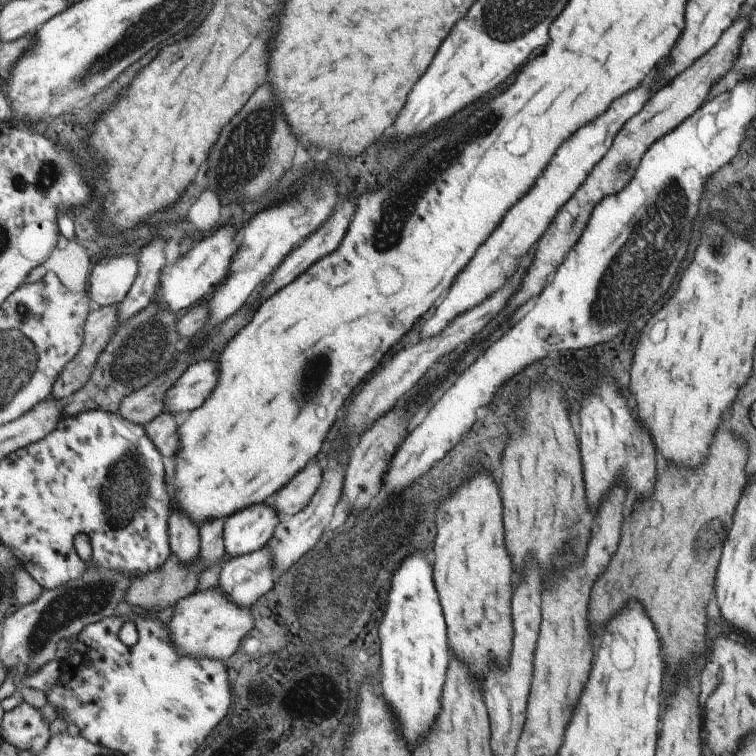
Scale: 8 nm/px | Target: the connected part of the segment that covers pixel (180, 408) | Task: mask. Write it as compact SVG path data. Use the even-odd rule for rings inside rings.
M199 359L191 363L164 394L164 410L173 414L191 412L201 406L215 388L217 362Z

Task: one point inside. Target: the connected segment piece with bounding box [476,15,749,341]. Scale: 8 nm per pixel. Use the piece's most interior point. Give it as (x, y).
(669, 106)

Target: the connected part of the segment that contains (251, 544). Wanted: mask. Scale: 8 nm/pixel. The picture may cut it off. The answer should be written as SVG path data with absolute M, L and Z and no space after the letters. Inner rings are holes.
M259 503L230 514L222 528L224 550L238 557L268 544L280 517L272 506Z

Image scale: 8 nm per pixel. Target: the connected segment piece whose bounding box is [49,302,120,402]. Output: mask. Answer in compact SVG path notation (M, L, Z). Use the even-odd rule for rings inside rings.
M117 302L88 312L83 325L84 334L79 352L58 374L49 397L57 399L59 402L66 401L75 390L85 384L99 353L109 342L110 336L118 324L119 305Z

